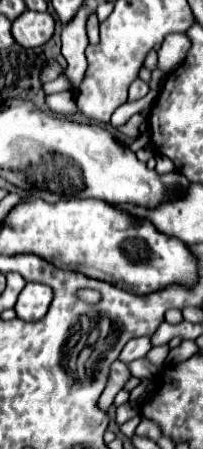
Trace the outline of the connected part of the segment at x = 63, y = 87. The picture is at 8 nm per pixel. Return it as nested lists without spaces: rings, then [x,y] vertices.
[[[61,73],[57,79],[45,83],[45,93],[61,93],[61,91],[71,91],[71,81]]]

